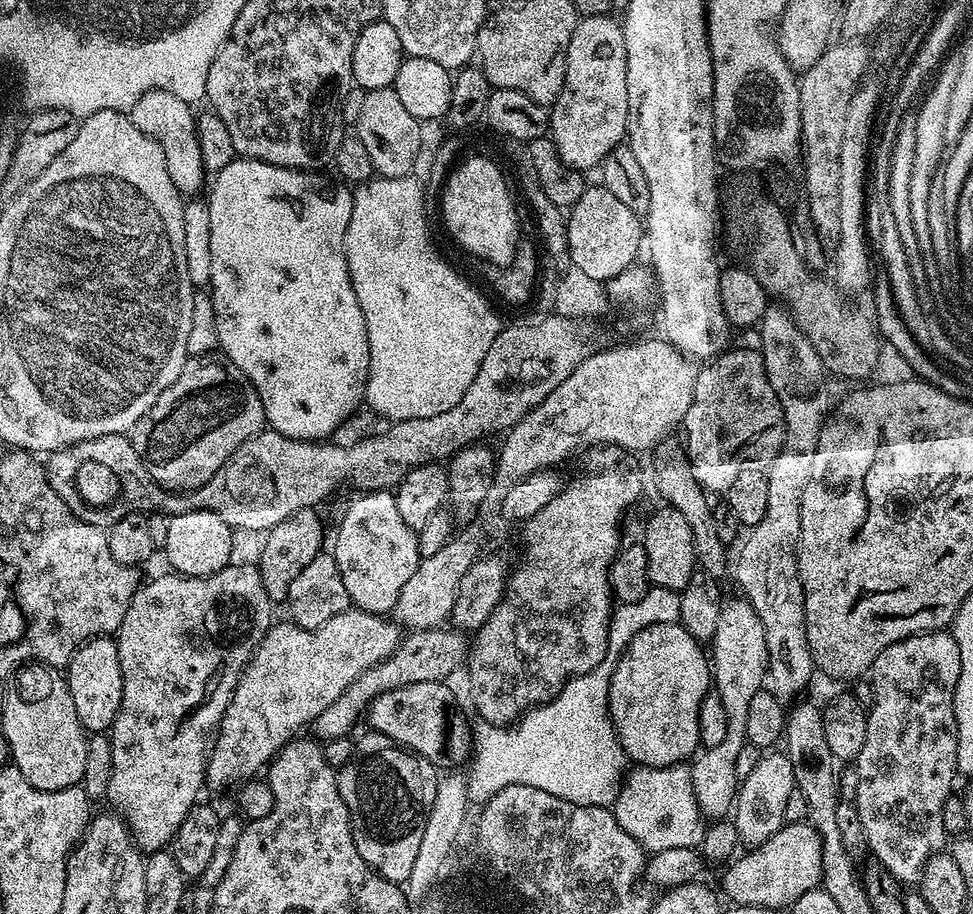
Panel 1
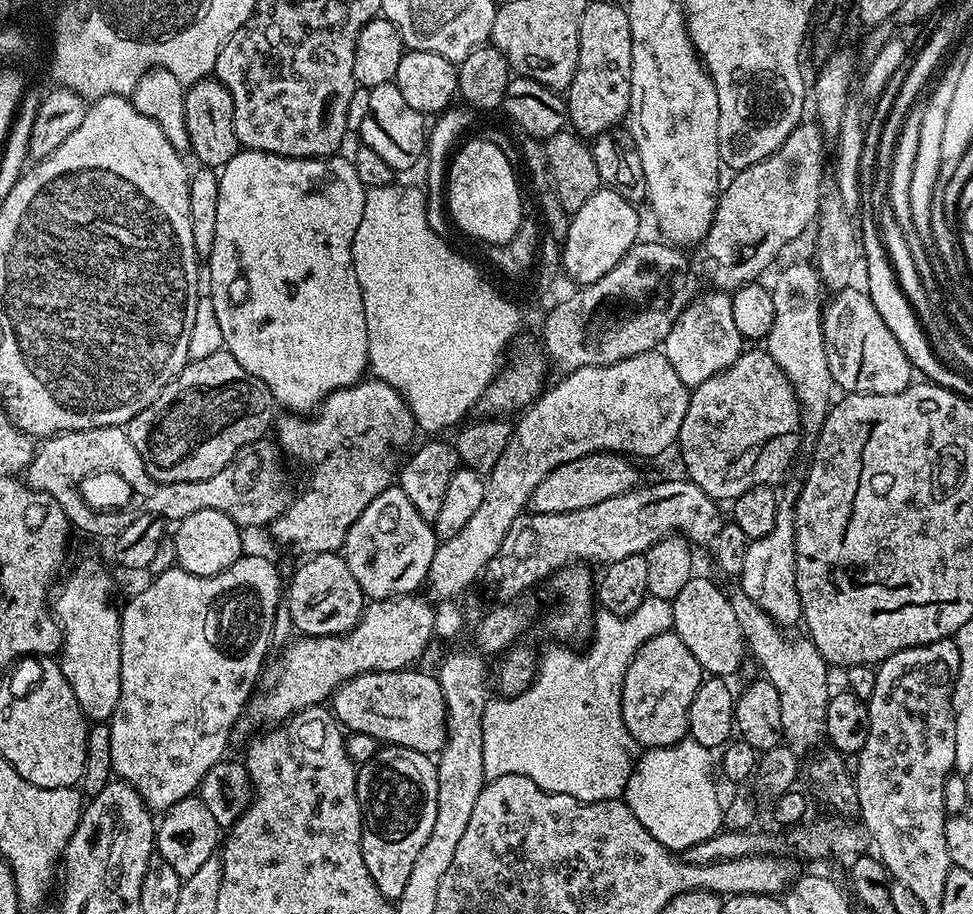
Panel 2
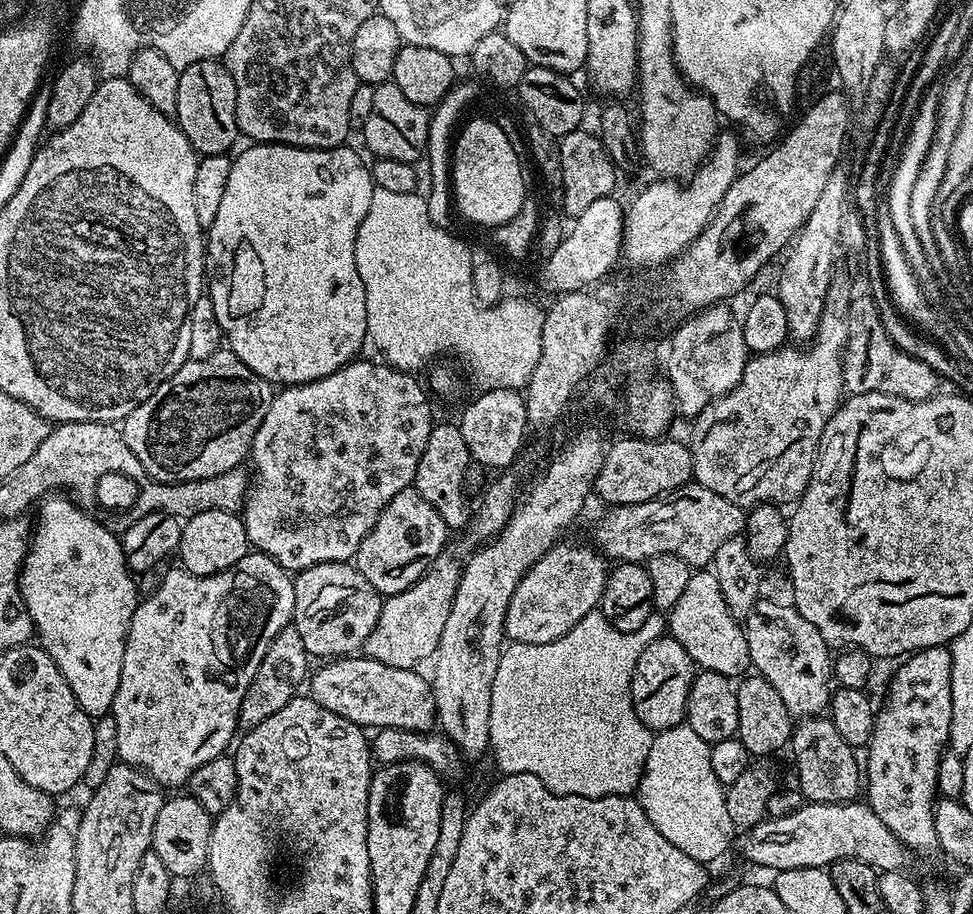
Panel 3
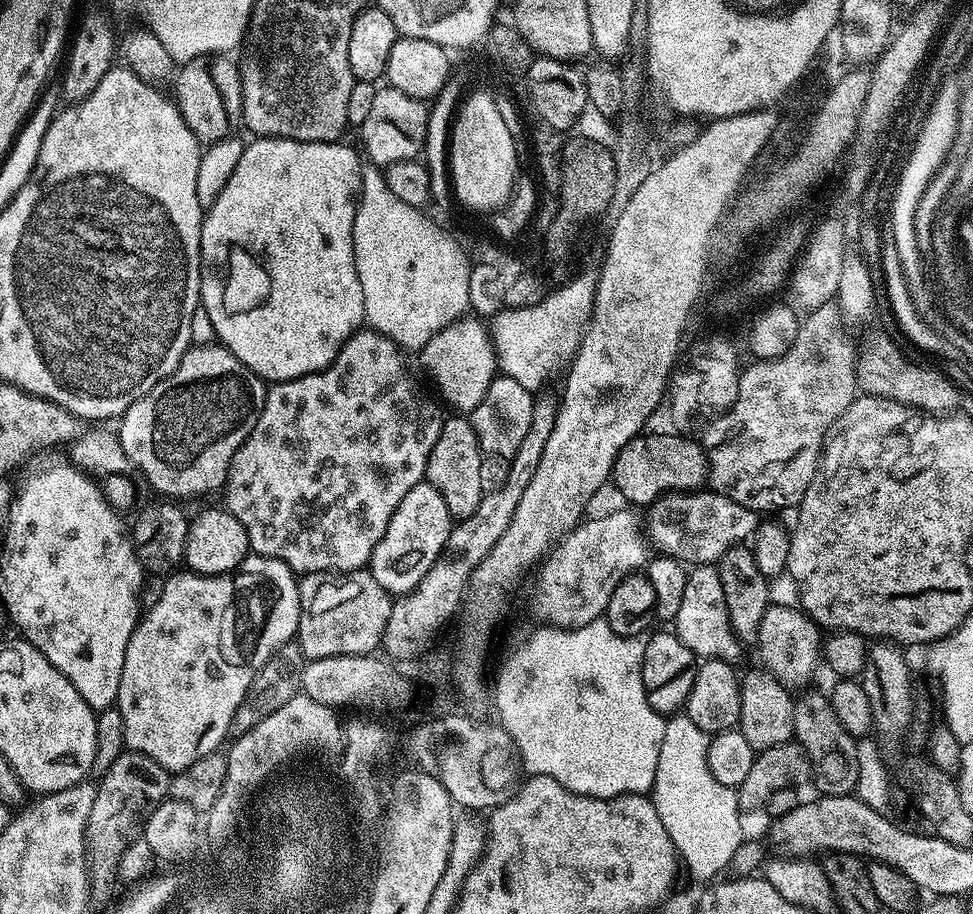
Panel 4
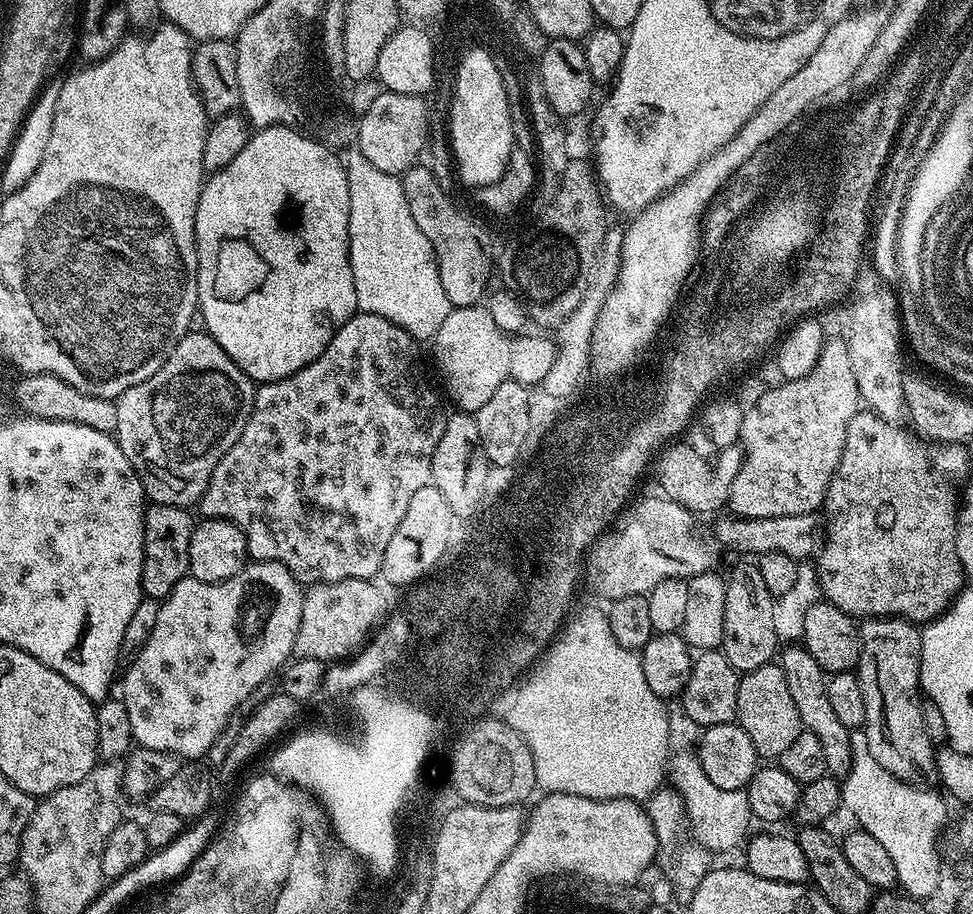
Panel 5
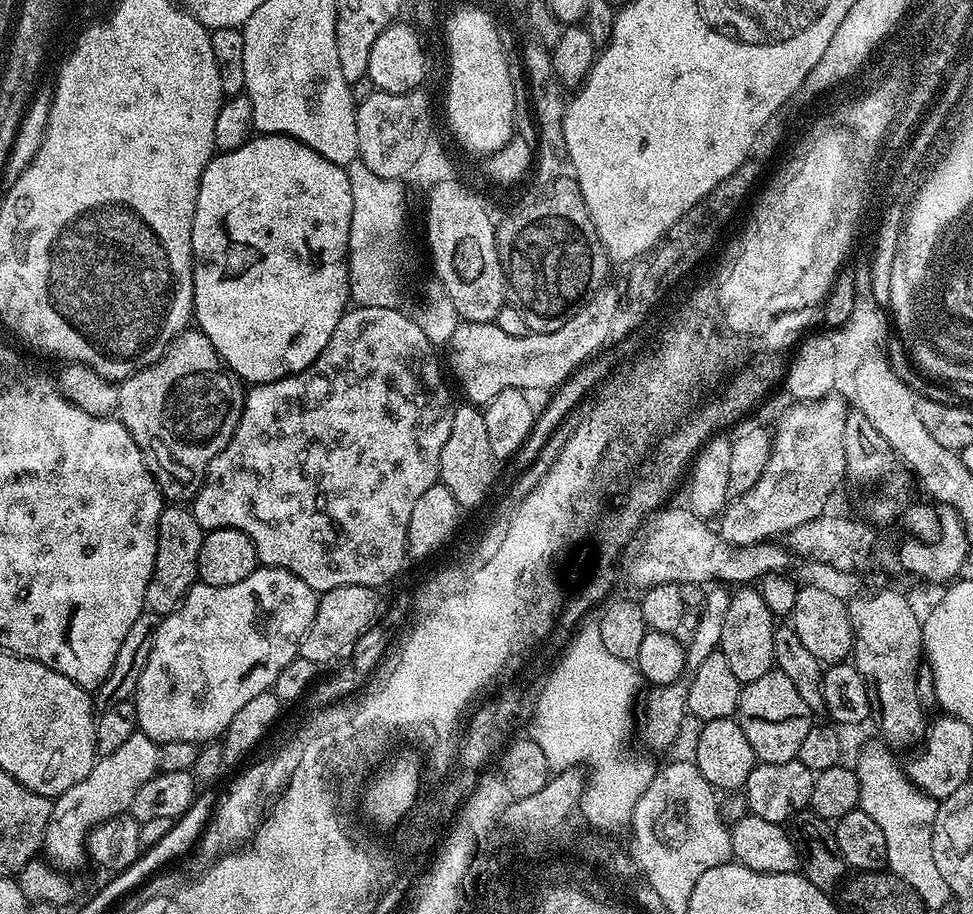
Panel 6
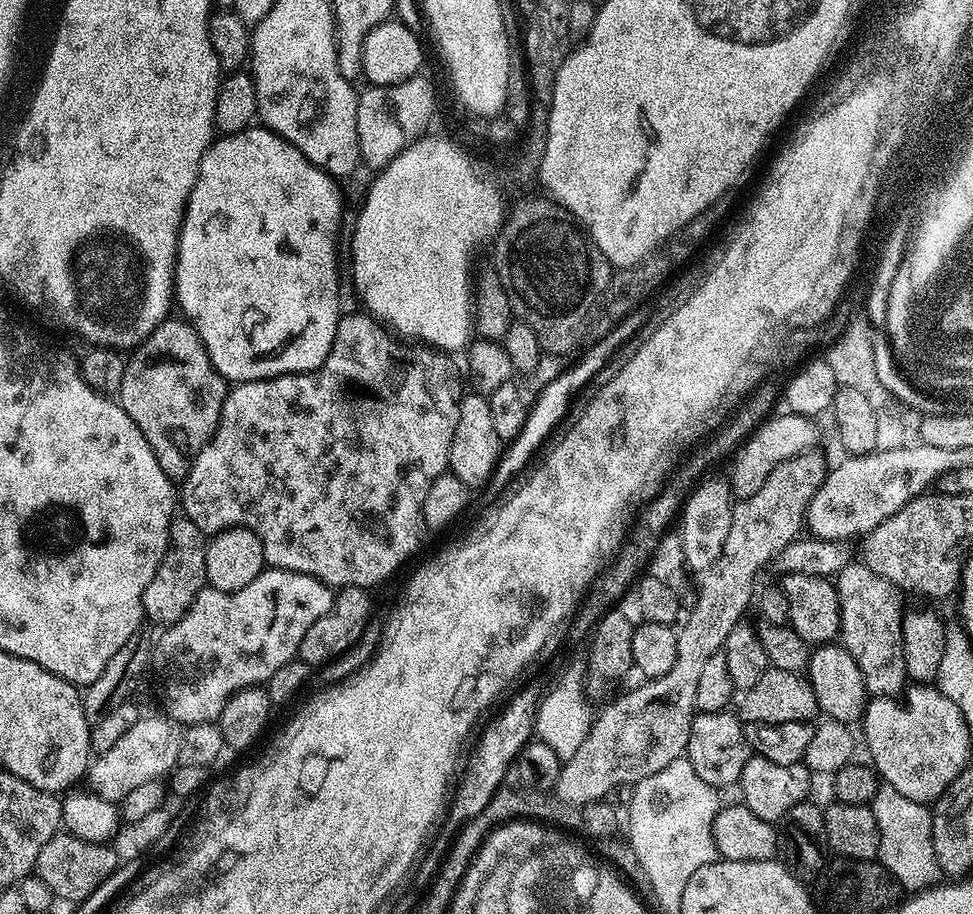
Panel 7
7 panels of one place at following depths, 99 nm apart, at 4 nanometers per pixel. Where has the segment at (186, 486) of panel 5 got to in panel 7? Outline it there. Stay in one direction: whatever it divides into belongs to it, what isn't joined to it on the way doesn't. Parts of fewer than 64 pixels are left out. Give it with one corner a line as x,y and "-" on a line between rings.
169,318
127,357
122,374
122,386
118,393
118,403
140,427
146,442
150,442
162,470
172,481
180,482
192,468
194,454
216,435
222,406
226,402
229,391
229,381
213,368
210,354
202,338
196,333
196,329
183,318
177,318
177,320

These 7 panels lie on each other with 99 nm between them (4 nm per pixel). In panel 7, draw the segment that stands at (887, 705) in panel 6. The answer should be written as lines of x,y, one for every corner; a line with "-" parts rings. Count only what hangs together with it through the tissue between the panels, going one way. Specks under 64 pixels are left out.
850,562
835,577
836,593
840,599
839,643
858,662
869,697
896,698
909,683
906,658
902,646
902,622
906,611
905,593
894,582
886,582
870,566

